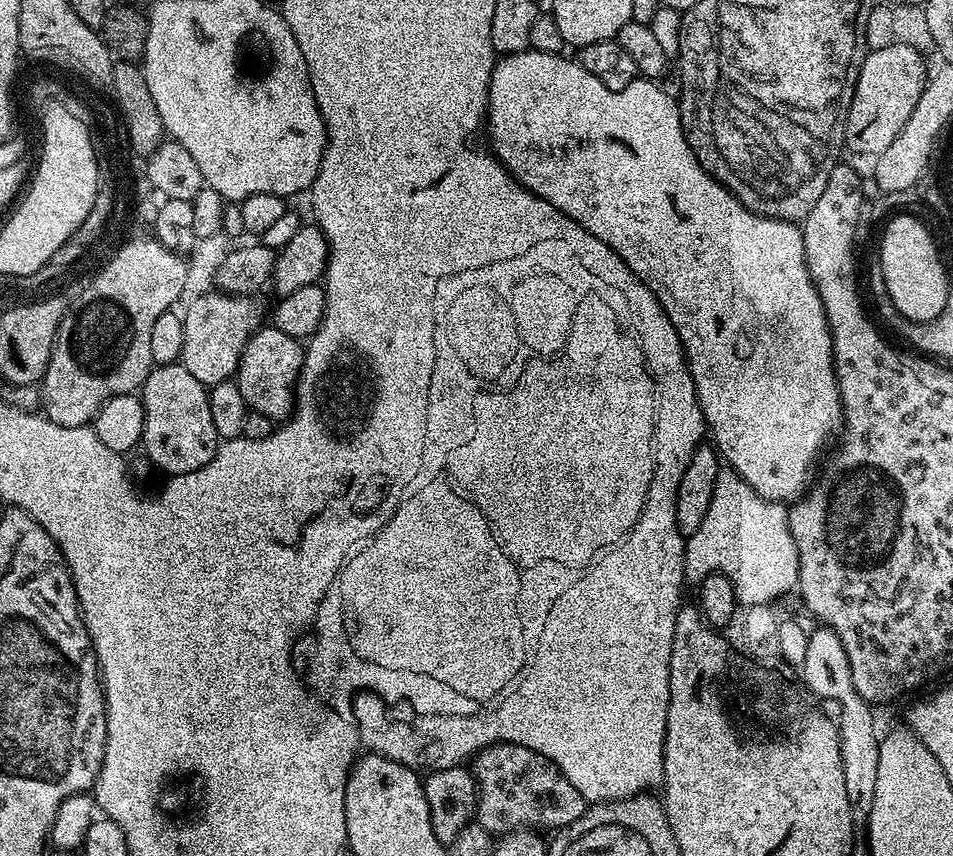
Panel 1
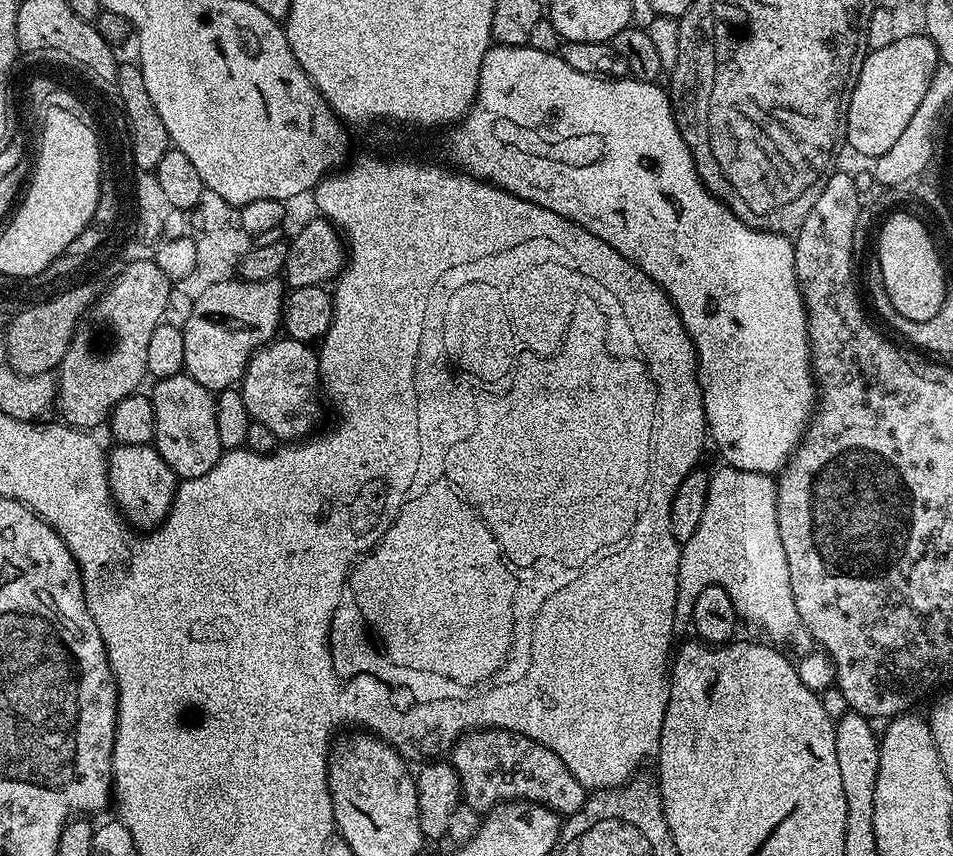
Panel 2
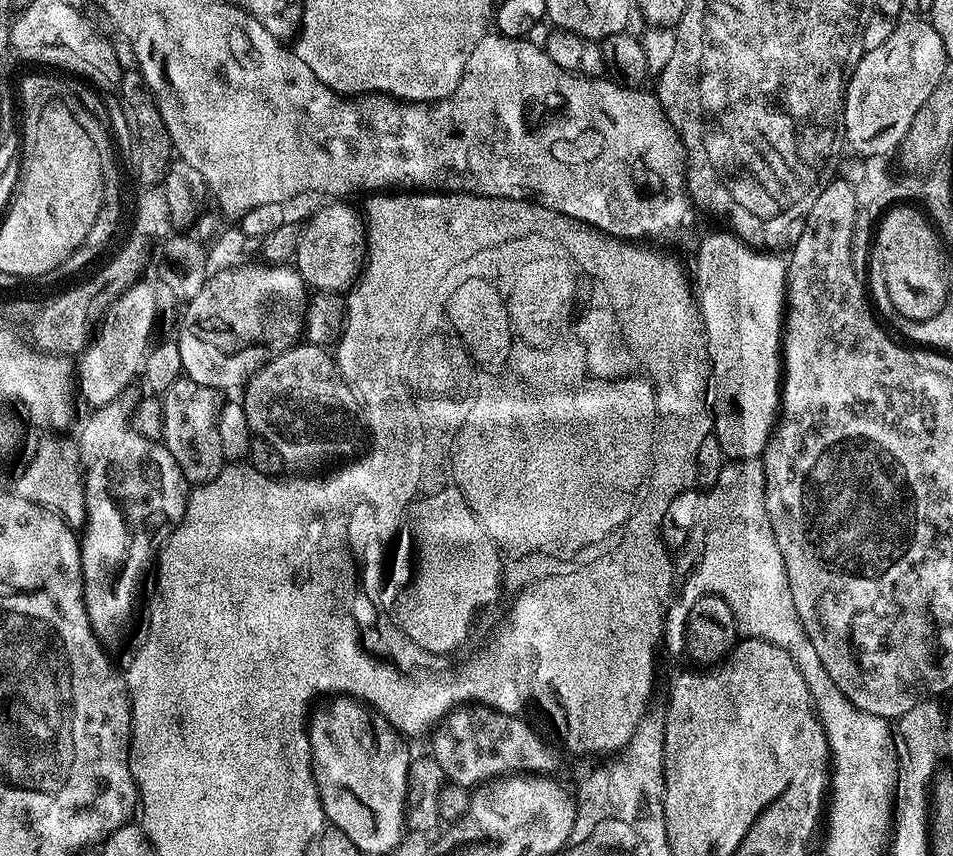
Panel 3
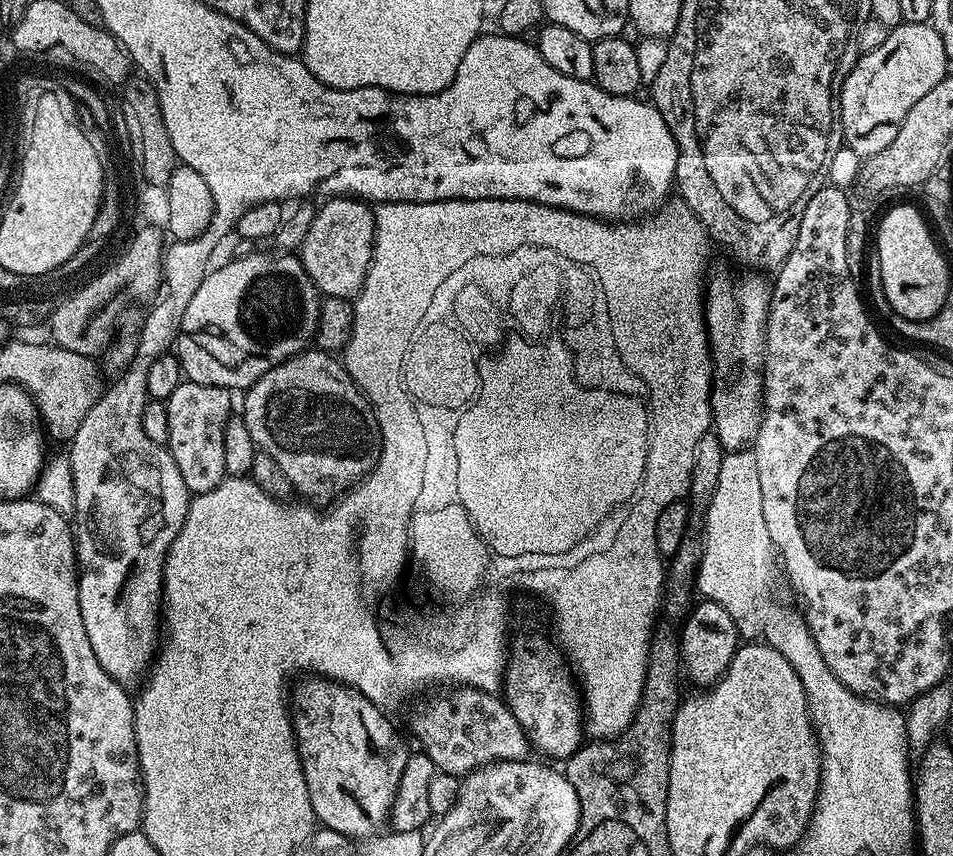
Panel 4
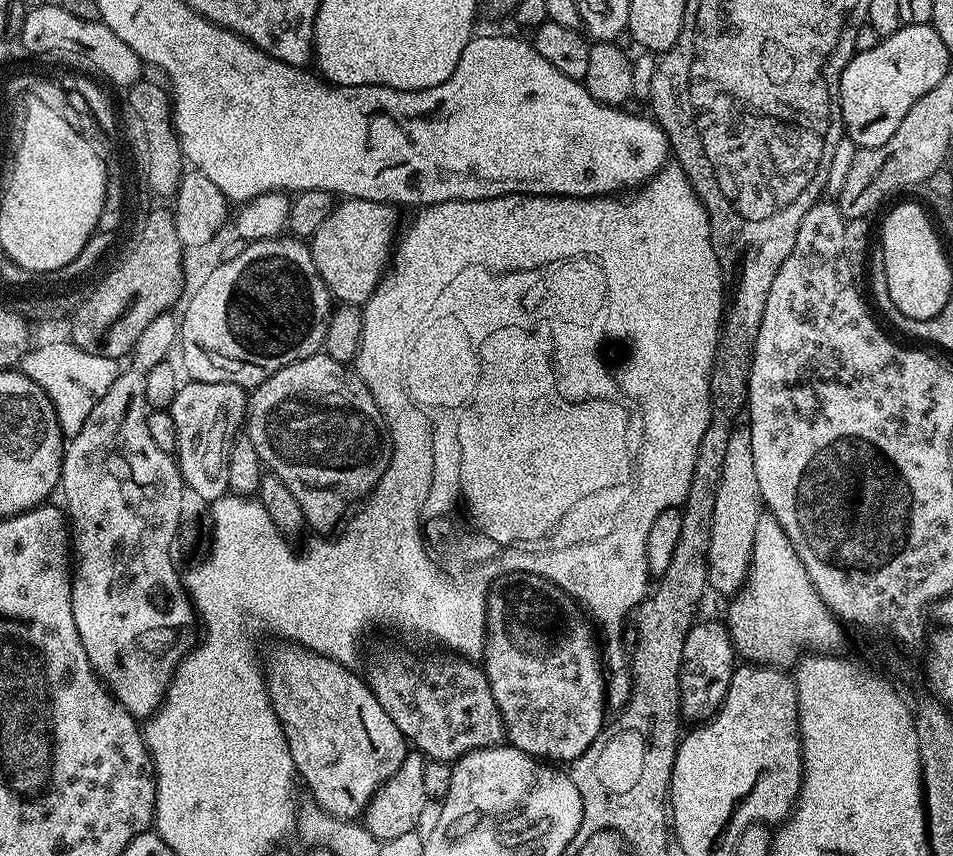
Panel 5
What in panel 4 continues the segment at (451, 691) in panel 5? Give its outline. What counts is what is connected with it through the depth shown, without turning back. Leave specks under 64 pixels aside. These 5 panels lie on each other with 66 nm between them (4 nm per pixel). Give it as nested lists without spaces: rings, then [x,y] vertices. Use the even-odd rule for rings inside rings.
[[[460,686],[441,708],[432,708],[416,720],[416,732],[424,739],[422,750],[443,775],[463,778],[487,764],[501,760],[529,759],[528,735],[499,695],[481,692],[471,686]]]

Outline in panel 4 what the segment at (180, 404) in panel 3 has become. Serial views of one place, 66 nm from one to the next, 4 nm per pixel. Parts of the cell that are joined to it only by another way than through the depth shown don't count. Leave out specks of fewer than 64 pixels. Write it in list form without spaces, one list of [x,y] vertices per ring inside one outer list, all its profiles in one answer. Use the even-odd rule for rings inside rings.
[[[185,379],[166,402],[170,418],[170,438],[166,447],[171,452],[178,466],[178,474],[182,474],[182,482],[186,482],[189,493],[214,490],[214,486],[226,479],[226,453],[222,451],[222,438],[226,422],[234,415],[232,396],[233,393],[227,388]]]

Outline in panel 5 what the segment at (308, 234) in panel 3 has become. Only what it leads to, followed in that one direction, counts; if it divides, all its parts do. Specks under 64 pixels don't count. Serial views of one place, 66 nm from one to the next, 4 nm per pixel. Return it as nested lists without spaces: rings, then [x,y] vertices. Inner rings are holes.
[[[344,198],[333,207],[310,237],[314,266],[329,293],[340,304],[367,304],[383,281],[398,236],[395,211],[397,209],[390,204]]]

